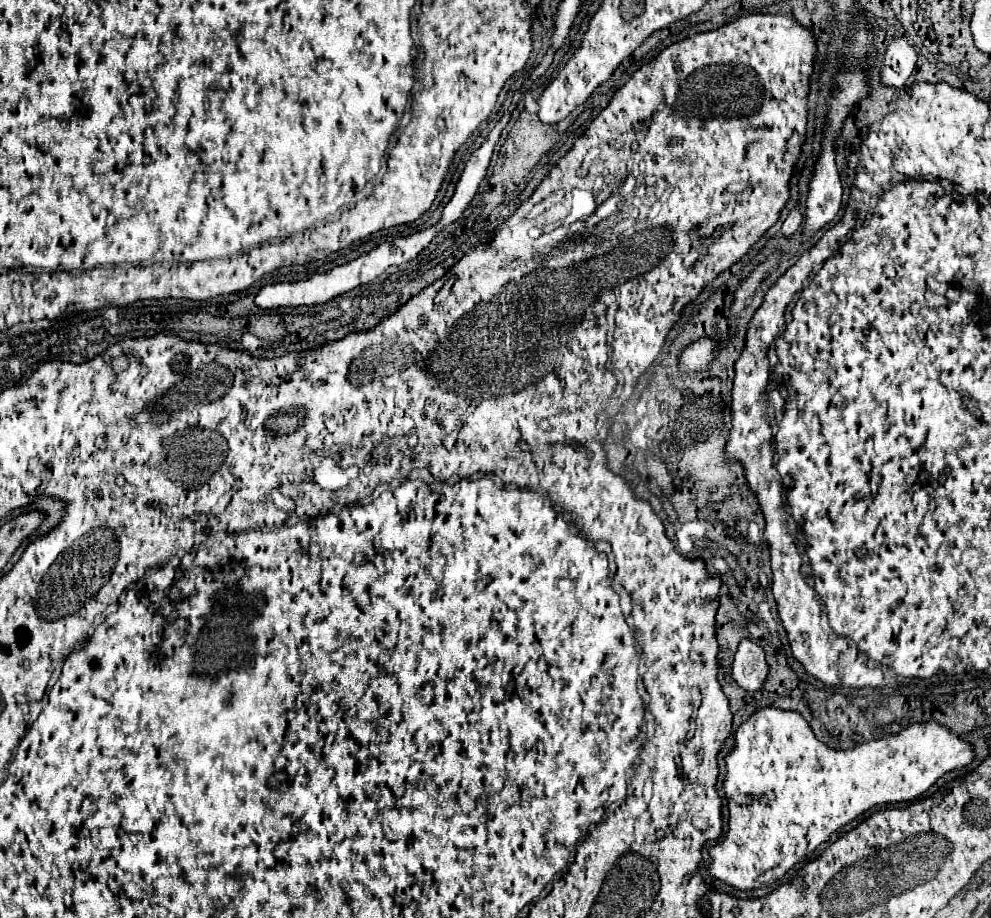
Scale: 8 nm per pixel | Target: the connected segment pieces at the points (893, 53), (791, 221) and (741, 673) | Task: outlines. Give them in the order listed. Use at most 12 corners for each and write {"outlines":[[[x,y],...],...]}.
{"outlines":[[[905,37],[889,41],[881,83],[903,87],[915,69],[917,49]],[[791,211],[783,221],[781,233],[791,237],[801,229],[803,215]],[[743,639],[733,679],[745,691],[759,691],[767,679],[765,651]]]}

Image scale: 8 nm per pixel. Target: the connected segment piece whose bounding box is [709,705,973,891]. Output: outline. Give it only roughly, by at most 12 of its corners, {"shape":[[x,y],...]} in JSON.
{"shape":[[755,711],[711,877],[767,889],[875,805],[973,761],[917,723],[849,751]]}

